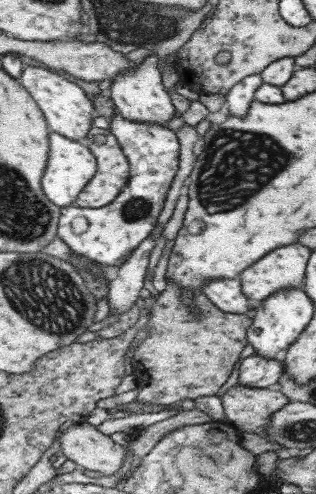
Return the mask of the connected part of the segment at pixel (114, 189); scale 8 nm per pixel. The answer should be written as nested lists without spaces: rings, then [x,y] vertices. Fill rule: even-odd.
[[[91,126],[88,133],[79,141],[94,156],[96,169],[89,182],[81,189],[73,203],[76,207],[96,208],[110,203],[118,192],[126,185],[129,176],[129,165],[122,153],[116,138],[107,130]]]

